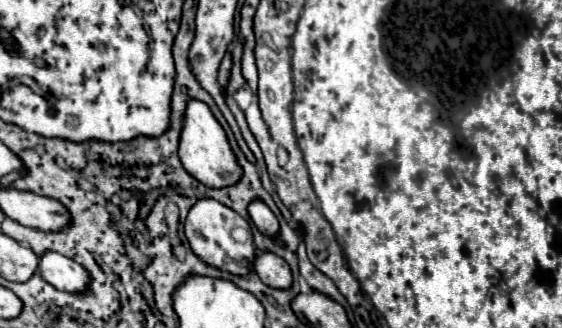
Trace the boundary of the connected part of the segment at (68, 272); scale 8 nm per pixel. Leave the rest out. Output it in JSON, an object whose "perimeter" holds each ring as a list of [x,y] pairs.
{"perimeter":[[[46,252],[40,258],[40,274],[46,282],[50,282],[54,288],[72,292],[72,294],[84,294],[90,284],[90,272],[86,272],[78,262],[56,254]]]}

